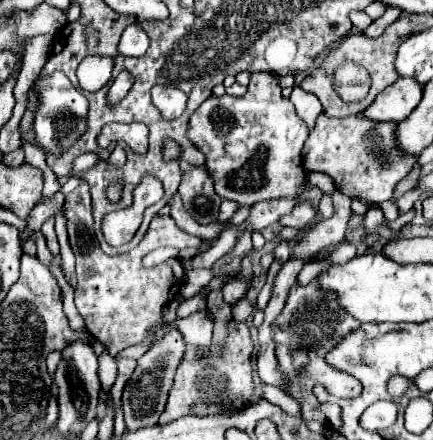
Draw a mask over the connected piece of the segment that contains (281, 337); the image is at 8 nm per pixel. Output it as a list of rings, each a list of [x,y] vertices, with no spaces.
[[[316,278],[306,286],[298,282],[292,286],[284,308],[276,318],[276,328],[272,330],[276,336],[276,358],[280,372],[288,376],[290,396],[300,402],[302,416],[304,410],[308,410],[316,402],[316,384],[324,386],[336,398],[352,399],[361,394],[362,386],[356,378],[348,376],[348,372],[336,372],[336,368],[326,362],[326,354],[340,342],[340,336],[346,336],[356,328],[360,328],[360,324],[356,324],[356,318],[348,316],[348,312],[344,312],[344,308],[336,304],[336,296],[324,296],[324,292],[316,288]]]

